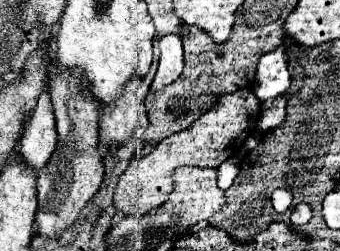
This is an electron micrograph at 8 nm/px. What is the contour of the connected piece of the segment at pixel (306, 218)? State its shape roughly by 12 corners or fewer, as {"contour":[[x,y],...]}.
{"contour":[[308,203],[296,205],[290,215],[292,225],[304,225],[312,217]]}

